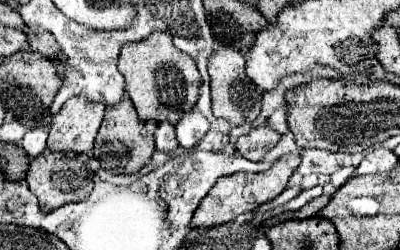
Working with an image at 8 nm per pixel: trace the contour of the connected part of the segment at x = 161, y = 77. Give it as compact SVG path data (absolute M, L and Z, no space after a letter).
M152 34L146 42L122 46L120 74L126 78L126 92L138 110L138 116L176 126L186 110L192 110L200 96L200 74L192 56L180 52L168 34Z

